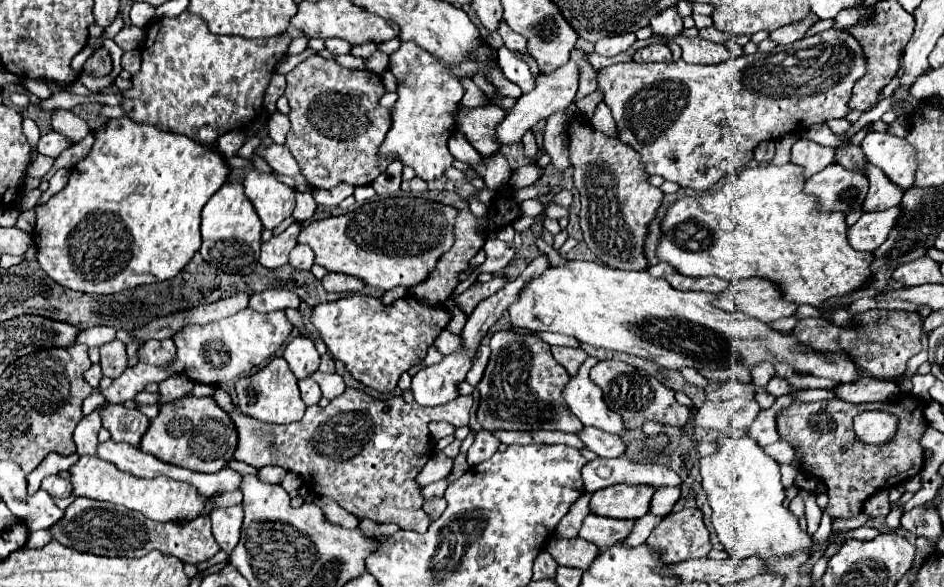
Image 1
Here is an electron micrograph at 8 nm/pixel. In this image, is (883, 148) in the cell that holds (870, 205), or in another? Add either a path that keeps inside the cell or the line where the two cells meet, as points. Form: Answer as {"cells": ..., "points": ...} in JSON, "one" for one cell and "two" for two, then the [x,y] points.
{"cells":"two","points":[[868,162],[879,167],[892,184],[904,190]]}

